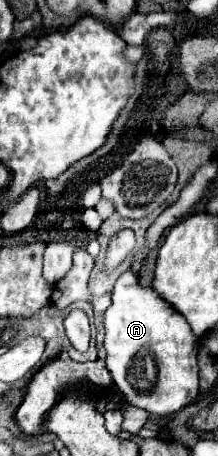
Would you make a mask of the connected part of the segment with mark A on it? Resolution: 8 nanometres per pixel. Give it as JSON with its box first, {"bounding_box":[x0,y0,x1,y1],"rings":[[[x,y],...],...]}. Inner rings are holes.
{"bounding_box":[104,271,198,417],"rings":[[[126,271],[118,277],[112,291],[112,305],[104,313],[106,327],[106,369],[126,403],[150,415],[166,417],[198,397],[198,339],[178,311],[172,311],[154,289],[140,287],[138,277]]]}

